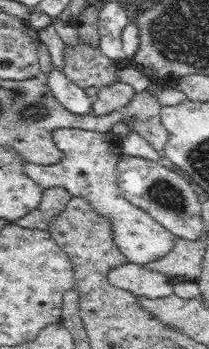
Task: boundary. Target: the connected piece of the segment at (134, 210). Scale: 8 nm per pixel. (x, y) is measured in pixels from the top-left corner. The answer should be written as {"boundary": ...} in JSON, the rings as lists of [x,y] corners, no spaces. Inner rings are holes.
{"boundary":[[[77,128],[55,129],[53,133],[54,141],[62,152],[62,159],[47,167],[23,161],[25,173],[45,190],[64,188],[71,195],[86,198],[95,213],[110,222],[114,243],[128,262],[146,265],[163,258],[171,250],[176,235],[122,195],[115,174],[115,161],[121,154],[118,137],[113,133],[103,134]]]}

